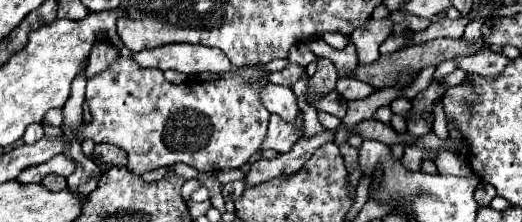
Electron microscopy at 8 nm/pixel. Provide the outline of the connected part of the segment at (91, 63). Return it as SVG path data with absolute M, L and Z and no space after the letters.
M104 41L96 43L90 53L90 59L88 59L86 79L92 79L92 77L96 77L96 73L102 73L104 69L108 69L108 65L112 61L116 61L116 57L120 57L120 53L112 45L108 45Z

